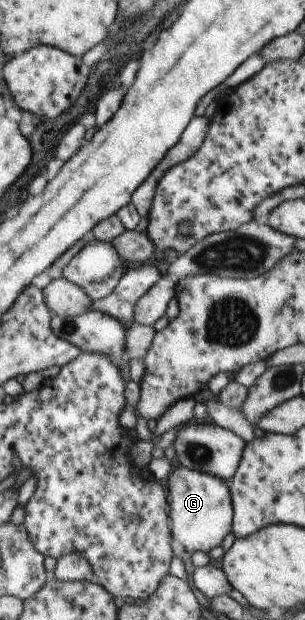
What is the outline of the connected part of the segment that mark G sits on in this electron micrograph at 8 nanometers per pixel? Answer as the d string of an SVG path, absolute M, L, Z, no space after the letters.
M180 465L168 475L169 514L174 539L184 545L186 551L203 551L220 544L230 531L233 511L228 482L211 473Z

